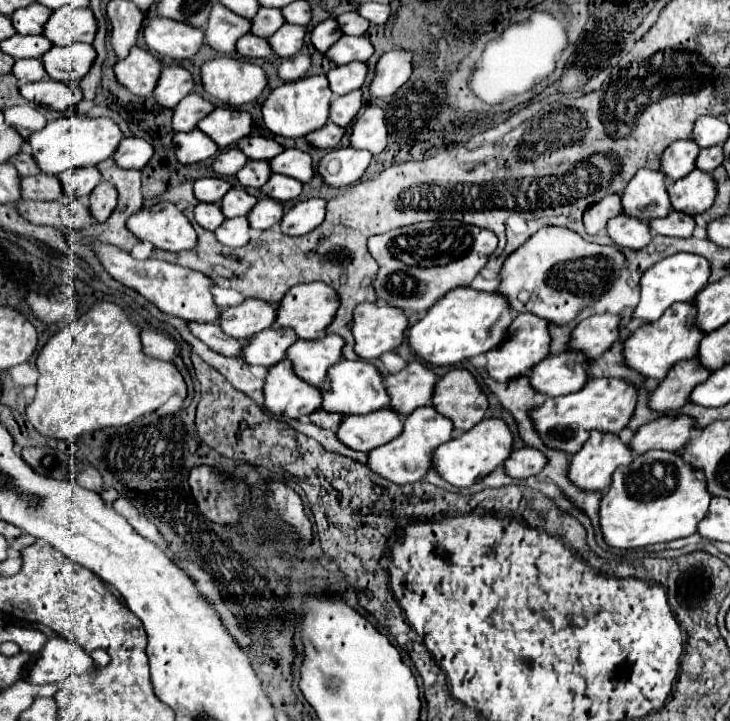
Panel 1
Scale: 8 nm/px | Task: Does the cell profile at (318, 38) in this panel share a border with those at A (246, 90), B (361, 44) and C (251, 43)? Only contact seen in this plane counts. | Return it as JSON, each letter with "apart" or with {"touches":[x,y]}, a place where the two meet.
{"A":"apart","B":{"touches":[335,44]},"C":"apart"}

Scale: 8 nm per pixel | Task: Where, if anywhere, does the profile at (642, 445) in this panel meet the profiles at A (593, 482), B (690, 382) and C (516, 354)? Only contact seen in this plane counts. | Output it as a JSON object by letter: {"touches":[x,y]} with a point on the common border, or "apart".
{"A":{"touches":[631,449]},"B":{"touches":[669,412]},"C":"apart"}

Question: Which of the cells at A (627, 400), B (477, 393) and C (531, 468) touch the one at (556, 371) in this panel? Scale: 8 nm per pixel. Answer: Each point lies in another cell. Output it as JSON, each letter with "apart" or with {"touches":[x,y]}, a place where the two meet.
{"A":{"touches":[569,393]},"B":"apart","C":"apart"}

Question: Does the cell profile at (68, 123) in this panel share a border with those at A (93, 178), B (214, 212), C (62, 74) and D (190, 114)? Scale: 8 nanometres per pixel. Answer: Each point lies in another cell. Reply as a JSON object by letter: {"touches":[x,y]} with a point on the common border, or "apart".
{"A":{"touches":[87,166]},"B":"apart","C":"apart","D":"apart"}

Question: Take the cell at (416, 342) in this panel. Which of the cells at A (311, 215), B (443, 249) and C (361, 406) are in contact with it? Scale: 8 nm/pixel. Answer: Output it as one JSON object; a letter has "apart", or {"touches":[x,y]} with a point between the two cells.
{"A":"apart","B":{"touches":[442,297]},"C":"apart"}

